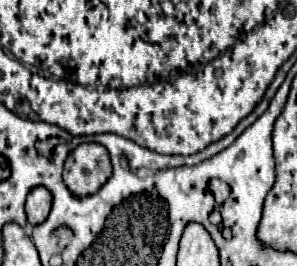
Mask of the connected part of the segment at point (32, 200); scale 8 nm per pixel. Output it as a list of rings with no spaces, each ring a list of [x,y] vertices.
[[[37,186],[37,188],[33,188],[29,192],[27,204],[25,204],[25,212],[27,212],[27,220],[29,220],[31,226],[41,224],[49,216],[51,200],[53,200],[51,192],[47,188],[43,188],[43,186]]]

